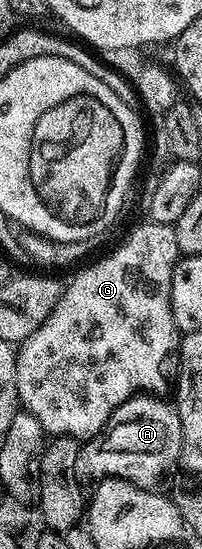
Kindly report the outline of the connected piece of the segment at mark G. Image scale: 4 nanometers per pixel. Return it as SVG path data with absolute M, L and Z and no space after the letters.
M144 222L139 224L108 256L100 258L96 264L88 263L88 268L80 267L79 273L75 276L72 284L68 283L63 292L63 297L54 310L49 314L38 330L36 330L29 339L22 341L17 348L16 362L16 390L19 392L19 403L26 411L41 422L44 433L52 437L73 436L76 440L83 442L88 438L96 436L98 432L103 431L111 423L113 410L121 406L132 396L143 394L163 394L167 388L167 379L176 375L179 367L179 341L181 333L178 326L173 322L173 306L171 305L171 283L173 282L173 270L175 264L180 258L179 247L177 246L177 234L174 227L170 224L153 224Z

